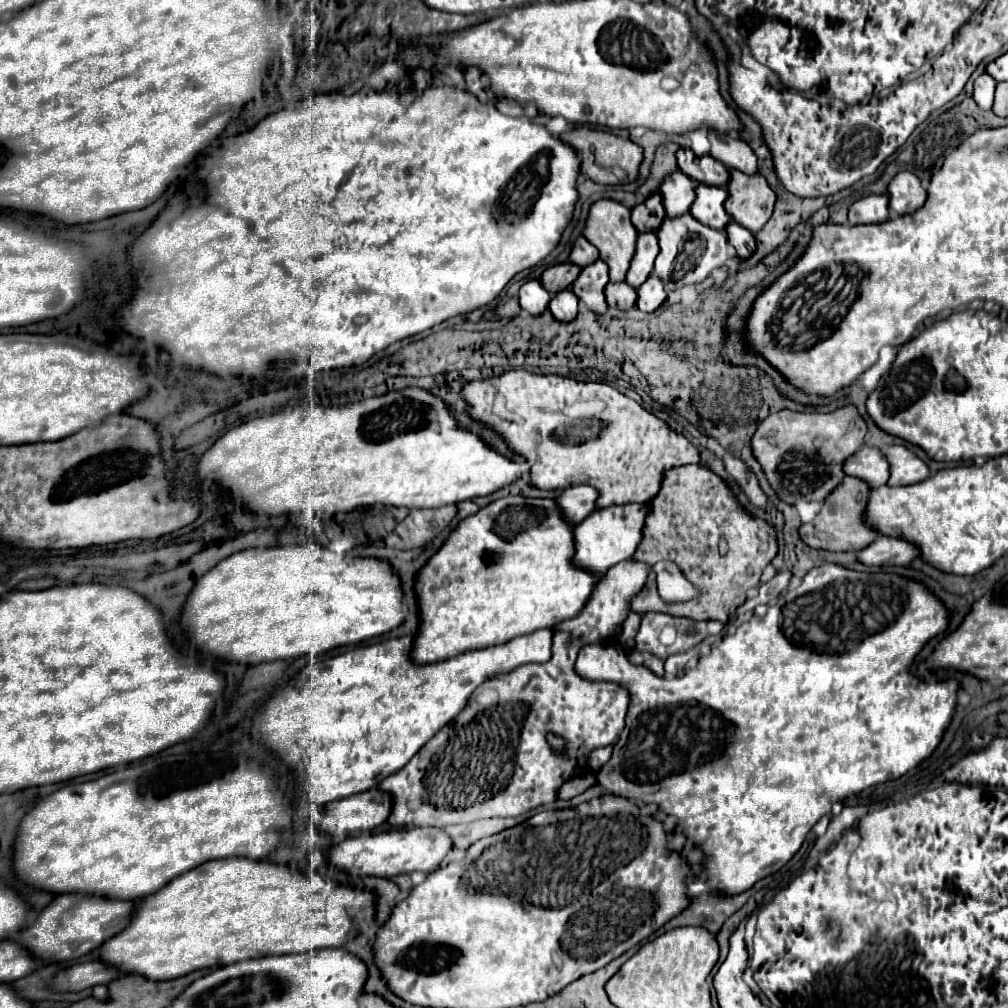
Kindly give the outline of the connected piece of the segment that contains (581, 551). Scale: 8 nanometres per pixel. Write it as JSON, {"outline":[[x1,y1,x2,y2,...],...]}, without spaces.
{"outline":[[627,503,605,507,603,511,593,511,575,527,575,565,597,573,607,573,615,563,629,559,637,551,637,543,641,543,641,529,645,527,647,513,649,507,641,503]]}

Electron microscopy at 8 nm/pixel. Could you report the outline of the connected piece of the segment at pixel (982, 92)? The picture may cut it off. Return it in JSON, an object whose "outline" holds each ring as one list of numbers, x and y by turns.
{"outline":[[987,73,979,75,975,79,975,91,973,91,973,99,981,109,991,109,993,107,993,93,995,93,995,79]]}

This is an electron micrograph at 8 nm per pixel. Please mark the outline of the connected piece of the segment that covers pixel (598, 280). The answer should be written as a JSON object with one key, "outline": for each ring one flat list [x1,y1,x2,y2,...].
{"outline":[[599,259,593,265,587,265,581,269,581,275,571,285,571,291,595,313,603,315,607,313,609,305,605,299,605,285,609,283,607,265]]}

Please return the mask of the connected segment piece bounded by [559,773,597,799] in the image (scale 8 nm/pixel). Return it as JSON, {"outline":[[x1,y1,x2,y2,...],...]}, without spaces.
{"outline":[[585,773,585,775,579,775,579,777,575,777,575,779,569,779,559,791,559,795,561,795,561,799,573,799,573,797,577,797,577,795,581,795,583,791,587,791,589,787,593,787,595,785,595,775,593,773]]}

